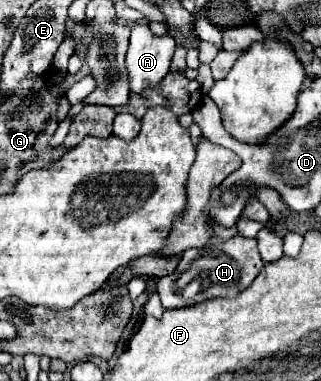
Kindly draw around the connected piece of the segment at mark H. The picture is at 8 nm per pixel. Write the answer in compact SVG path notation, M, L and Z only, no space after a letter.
M235 235L233 239L219 243L219 247L187 249L187 253L181 255L177 269L171 275L159 279L157 293L165 309L181 309L213 297L237 297L243 287L247 289L253 283L261 269L263 261L257 251L257 241Z

